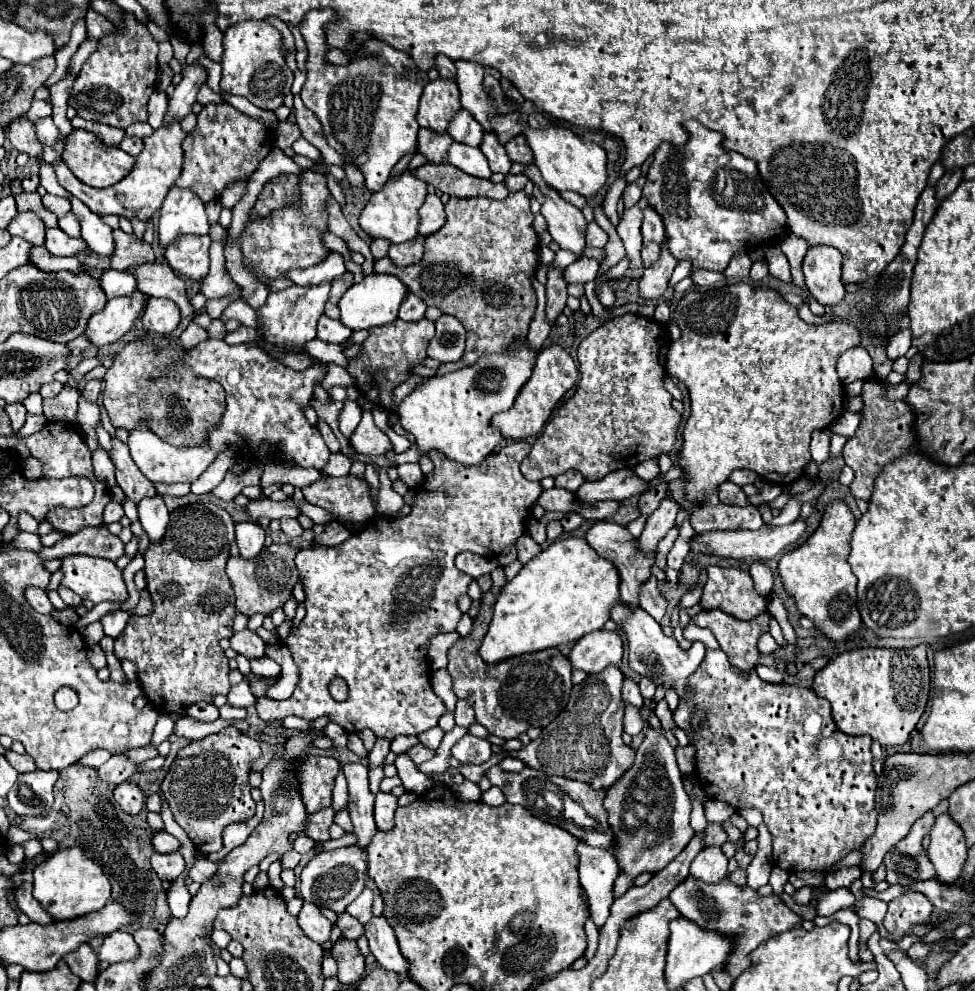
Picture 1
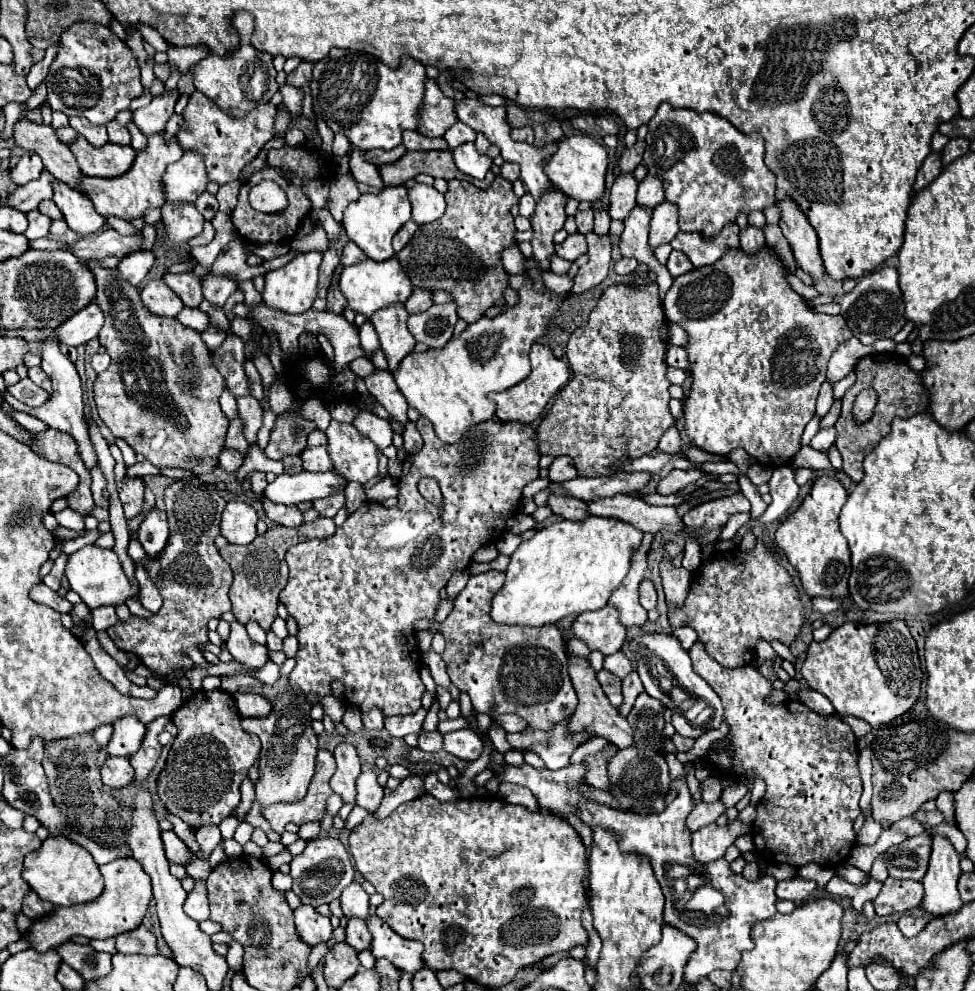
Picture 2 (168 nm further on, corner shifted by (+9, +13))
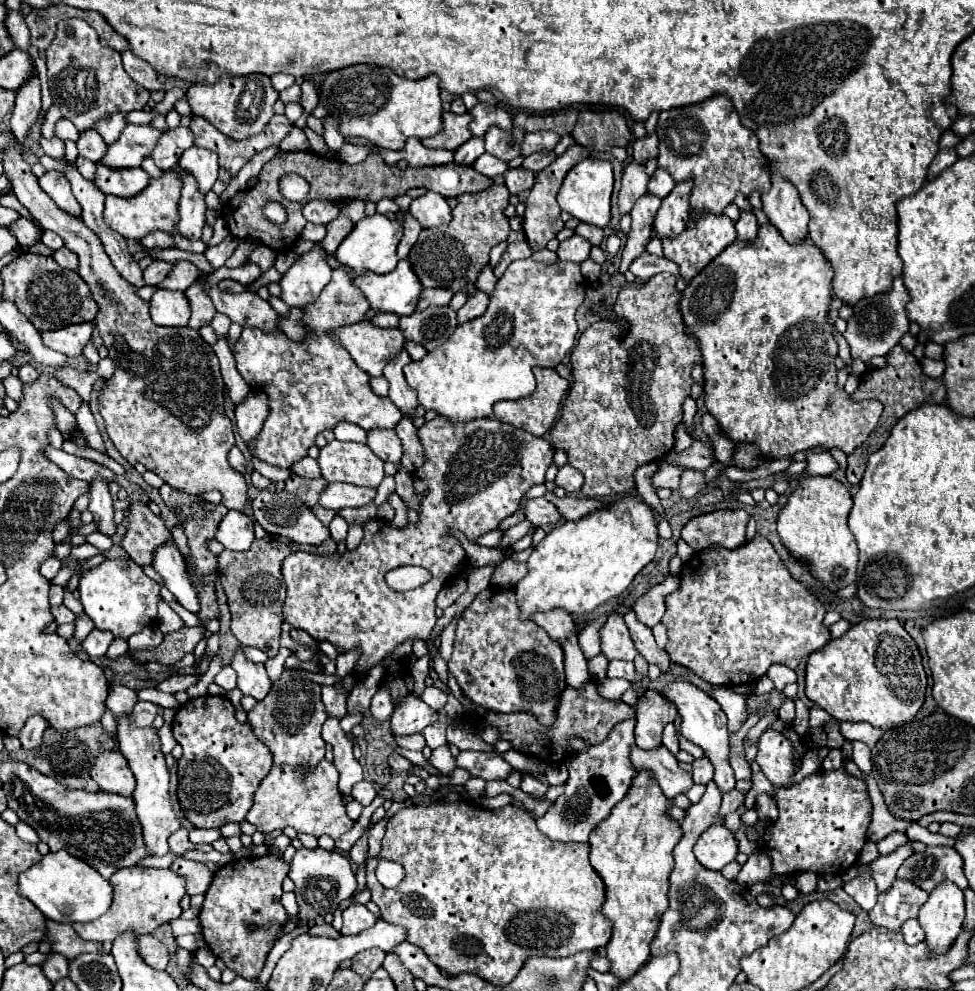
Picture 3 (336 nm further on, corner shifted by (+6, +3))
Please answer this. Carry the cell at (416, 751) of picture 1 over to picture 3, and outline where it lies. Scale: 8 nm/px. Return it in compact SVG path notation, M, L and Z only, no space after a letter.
M440 746L436 750L432 750L430 756L430 764L440 772L440 774L452 774L456 770L456 760L454 756L450 756L450 748L448 746Z

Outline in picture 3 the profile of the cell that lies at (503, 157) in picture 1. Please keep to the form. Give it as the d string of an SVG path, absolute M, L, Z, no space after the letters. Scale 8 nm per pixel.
M492 126L486 134L486 152L498 156L500 160L512 160L522 154L520 146L524 140L524 132L504 132L502 128Z

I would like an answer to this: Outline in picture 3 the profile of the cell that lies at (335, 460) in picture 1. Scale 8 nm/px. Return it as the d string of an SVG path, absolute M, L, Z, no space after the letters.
M310 456L298 460L296 464L292 464L292 474L296 476L302 476L302 478L320 478L320 468L318 468L318 462Z

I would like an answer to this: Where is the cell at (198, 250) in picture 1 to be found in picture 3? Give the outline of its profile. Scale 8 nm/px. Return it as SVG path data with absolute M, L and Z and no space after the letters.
M180 164L174 166L174 172L182 180L182 198L178 206L180 210L178 232L188 240L200 240L202 226L206 224L204 194L200 192L200 188L196 188L196 180L192 180L192 176L188 176L188 172L180 168Z

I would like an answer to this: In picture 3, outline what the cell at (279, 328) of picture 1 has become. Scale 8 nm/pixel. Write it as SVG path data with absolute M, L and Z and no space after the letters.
M316 244L310 252L296 258L290 270L282 276L282 300L288 306L302 308L318 298L322 288L330 282L332 268L326 258L326 250L322 244Z

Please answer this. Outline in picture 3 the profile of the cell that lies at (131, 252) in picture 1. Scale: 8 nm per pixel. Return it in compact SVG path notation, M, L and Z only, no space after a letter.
M60 248L60 250L52 252L52 258L54 258L62 268L68 268L68 270L76 270L76 268L78 268L76 254L74 254L74 252L68 252L68 248Z

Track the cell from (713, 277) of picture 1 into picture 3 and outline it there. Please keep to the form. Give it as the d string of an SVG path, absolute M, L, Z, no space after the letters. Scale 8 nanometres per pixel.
M644 252L640 254L632 264L630 264L630 272L636 276L636 278L642 278L642 280L648 280L652 278L654 274L660 274L660 272L672 272L676 278L680 278L678 274L678 266L666 258L660 258L660 256L654 256L650 252Z

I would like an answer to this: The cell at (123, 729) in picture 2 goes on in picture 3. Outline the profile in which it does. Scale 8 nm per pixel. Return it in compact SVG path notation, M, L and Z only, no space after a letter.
M138 702L132 712L134 724L136 726L150 726L154 722L154 718L158 716L158 712L160 712L160 706L156 706L152 702Z

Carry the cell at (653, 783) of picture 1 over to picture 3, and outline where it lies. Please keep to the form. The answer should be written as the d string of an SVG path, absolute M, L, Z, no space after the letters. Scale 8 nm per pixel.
M648 688L634 708L636 708L634 730L636 744L646 746L654 742L656 748L662 745L662 728L668 722L674 722L674 716L678 714L676 706L670 700L666 700L658 690Z

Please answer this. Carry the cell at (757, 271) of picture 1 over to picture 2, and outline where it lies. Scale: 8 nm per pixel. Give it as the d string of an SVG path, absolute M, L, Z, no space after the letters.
M747 226L747 230L741 232L741 250L745 254L759 254L765 248L765 236L763 230Z

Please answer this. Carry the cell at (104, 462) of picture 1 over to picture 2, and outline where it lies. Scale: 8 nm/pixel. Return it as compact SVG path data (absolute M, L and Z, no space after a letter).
M95 466L91 471L91 478L92 478L92 484L91 484L91 491L93 494L94 502L97 506L108 509L109 507L109 501L103 497L103 490L106 487L106 480L101 472L99 466Z

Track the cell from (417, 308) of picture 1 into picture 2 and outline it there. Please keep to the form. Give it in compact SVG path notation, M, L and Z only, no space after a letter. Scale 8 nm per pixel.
M405 304L387 306L385 310L379 310L377 314L373 314L373 318L371 318L371 322L379 334L381 348L387 356L391 372L415 346L415 338L407 330L407 318L409 318L409 314L405 310Z

